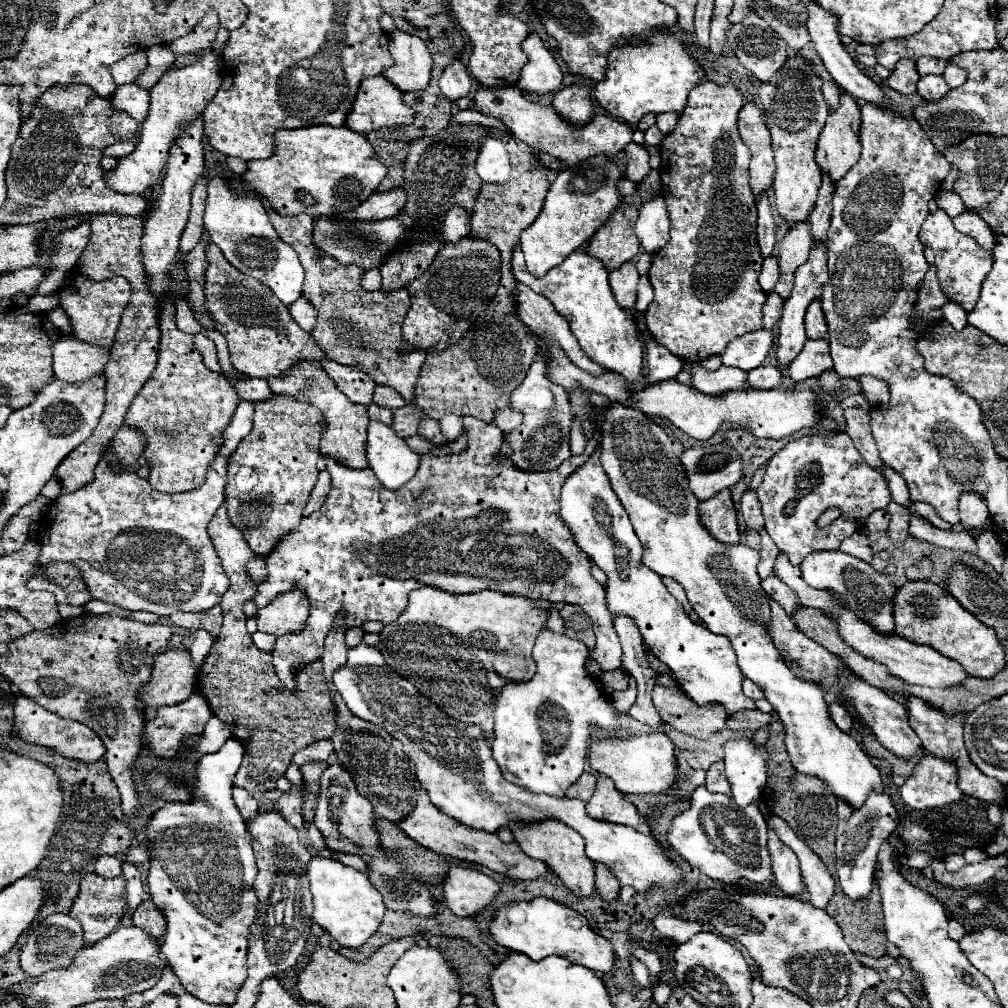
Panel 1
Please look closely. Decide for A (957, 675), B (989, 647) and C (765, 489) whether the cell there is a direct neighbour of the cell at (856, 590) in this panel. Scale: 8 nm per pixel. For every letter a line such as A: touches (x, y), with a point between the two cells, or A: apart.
A: touches (842, 602)
B: touches (892, 611)
C: touches (818, 551)

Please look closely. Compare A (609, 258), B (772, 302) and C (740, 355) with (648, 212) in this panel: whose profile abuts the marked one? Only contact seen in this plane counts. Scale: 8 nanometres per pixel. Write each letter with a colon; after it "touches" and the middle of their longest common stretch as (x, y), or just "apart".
A: touches (635, 231)
B: apart
C: apart

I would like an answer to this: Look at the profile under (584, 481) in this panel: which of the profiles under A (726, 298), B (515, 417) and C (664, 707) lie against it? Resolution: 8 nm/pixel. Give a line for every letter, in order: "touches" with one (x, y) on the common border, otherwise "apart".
A: apart
B: apart
C: touches (693, 699)

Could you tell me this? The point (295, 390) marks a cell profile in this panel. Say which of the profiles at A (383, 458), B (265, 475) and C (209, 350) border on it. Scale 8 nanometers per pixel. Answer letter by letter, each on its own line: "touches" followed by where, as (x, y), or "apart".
A: touches (366, 443)
B: touches (316, 409)
C: apart

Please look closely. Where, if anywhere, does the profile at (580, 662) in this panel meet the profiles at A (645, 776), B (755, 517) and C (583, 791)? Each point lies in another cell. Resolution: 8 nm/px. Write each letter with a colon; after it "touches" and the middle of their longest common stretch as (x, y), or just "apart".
A: touches (611, 737)
B: apart
C: touches (573, 782)

